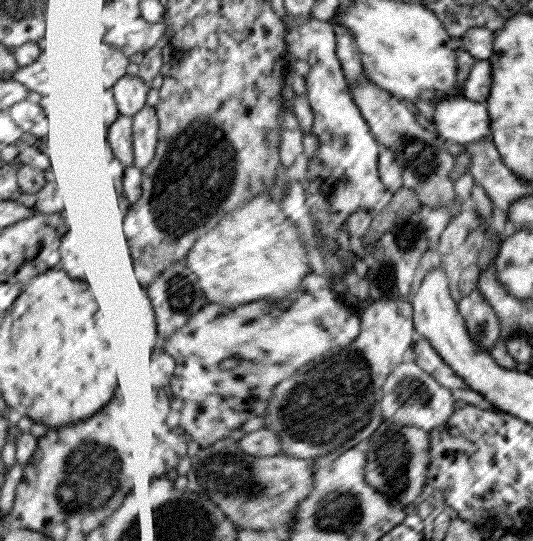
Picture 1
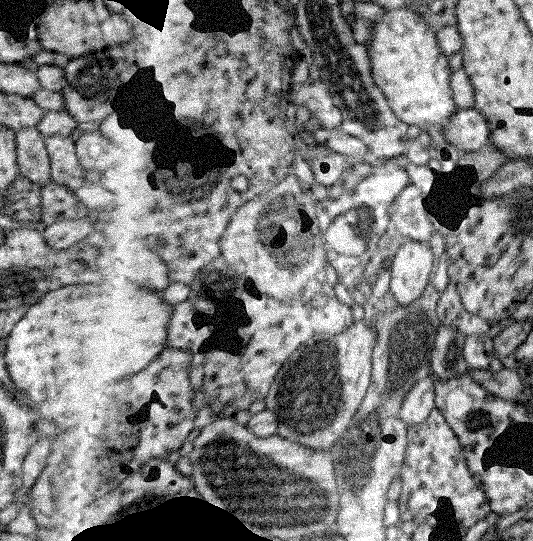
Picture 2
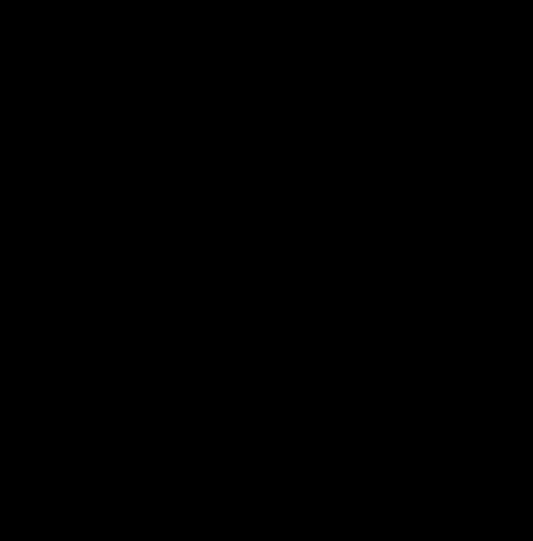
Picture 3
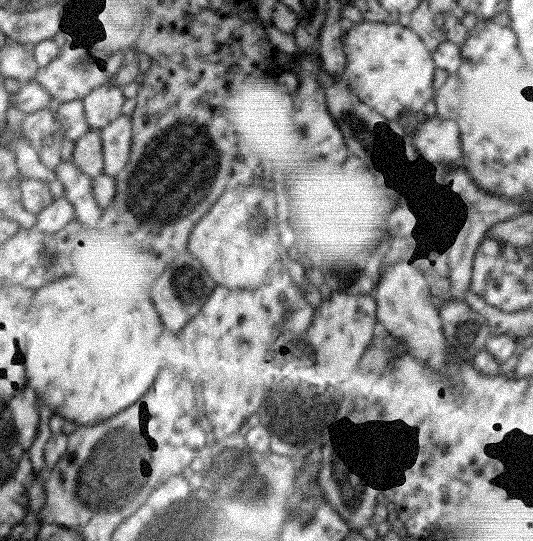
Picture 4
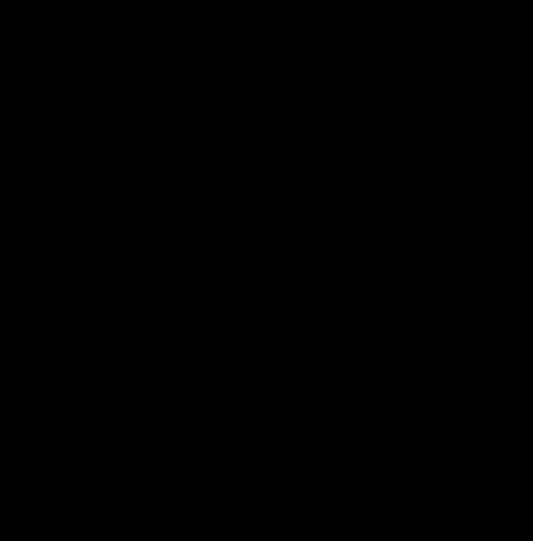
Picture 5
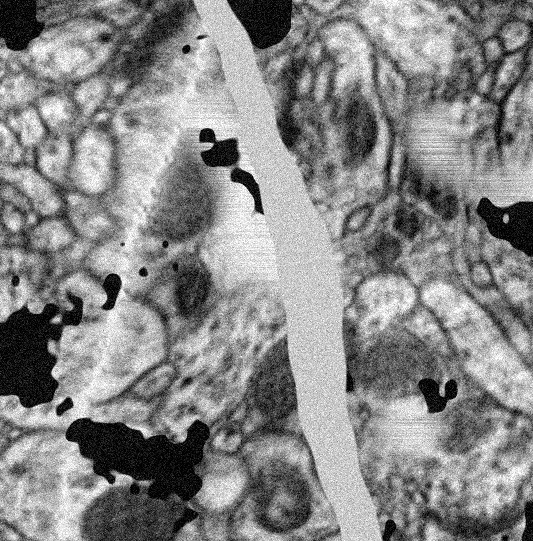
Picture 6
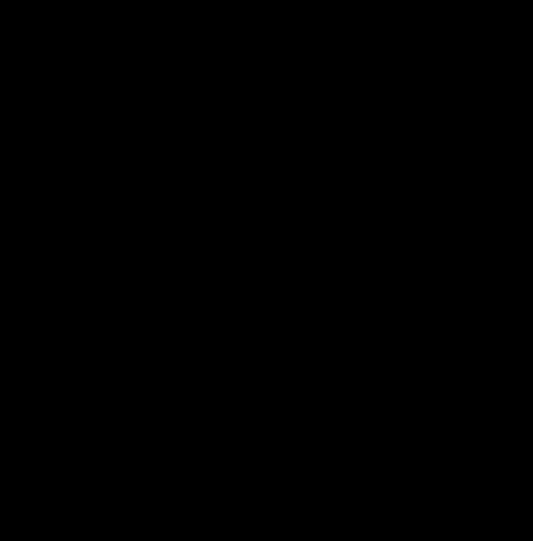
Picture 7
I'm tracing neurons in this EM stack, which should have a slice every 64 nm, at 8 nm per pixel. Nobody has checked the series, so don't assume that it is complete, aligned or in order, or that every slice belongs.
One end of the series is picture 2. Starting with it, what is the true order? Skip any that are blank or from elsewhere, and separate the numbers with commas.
2, 4, 1, 6

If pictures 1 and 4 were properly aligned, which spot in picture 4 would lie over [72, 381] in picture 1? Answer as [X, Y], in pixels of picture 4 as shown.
[110, 373]

